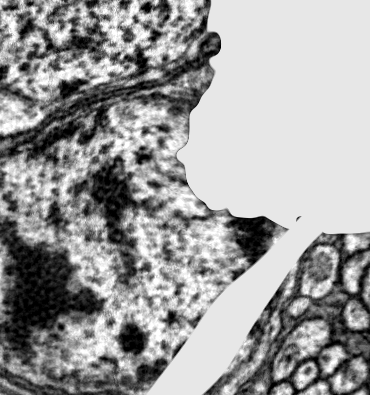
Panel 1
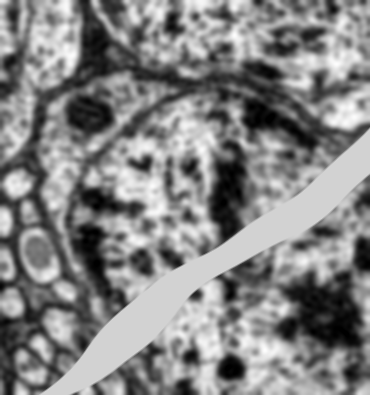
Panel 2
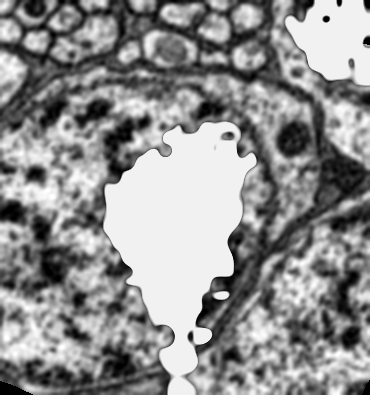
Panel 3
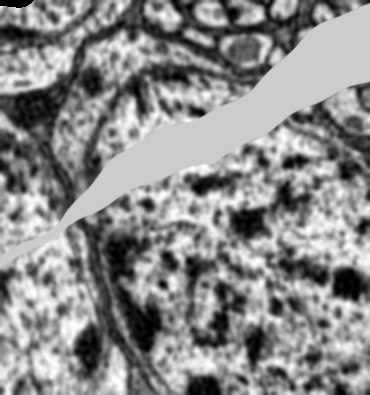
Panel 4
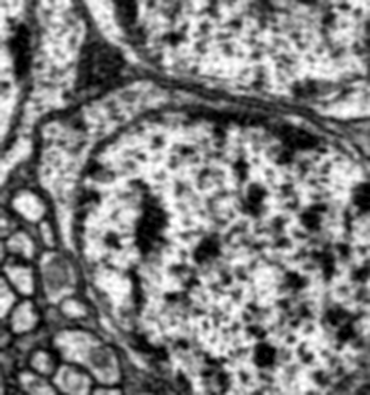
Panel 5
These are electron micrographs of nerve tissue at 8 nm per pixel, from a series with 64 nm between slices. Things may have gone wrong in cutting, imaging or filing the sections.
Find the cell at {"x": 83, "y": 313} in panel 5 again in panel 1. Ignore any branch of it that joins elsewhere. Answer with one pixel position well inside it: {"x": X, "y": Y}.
{"x": 296, "y": 307}

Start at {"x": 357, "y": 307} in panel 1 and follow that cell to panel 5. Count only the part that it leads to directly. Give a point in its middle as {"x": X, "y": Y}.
{"x": 25, "y": 319}

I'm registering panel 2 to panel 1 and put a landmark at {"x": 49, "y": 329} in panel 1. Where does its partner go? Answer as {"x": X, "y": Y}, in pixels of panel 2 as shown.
{"x": 324, "y": 352}

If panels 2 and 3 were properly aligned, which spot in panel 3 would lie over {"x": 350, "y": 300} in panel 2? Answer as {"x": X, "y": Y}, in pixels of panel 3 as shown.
{"x": 38, "y": 298}

